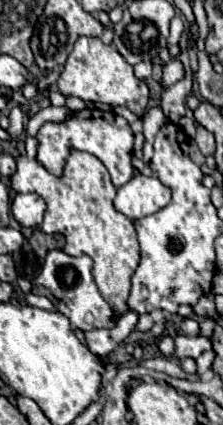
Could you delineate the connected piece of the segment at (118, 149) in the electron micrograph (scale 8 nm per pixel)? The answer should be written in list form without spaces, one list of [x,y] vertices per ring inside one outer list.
[[[81,110],[75,112],[69,120],[61,124],[43,124],[37,132],[37,142],[39,142],[39,152],[37,160],[51,172],[51,174],[61,174],[65,158],[71,148],[75,150],[85,150],[93,156],[97,156],[105,168],[111,174],[111,180],[117,188],[121,188],[125,182],[133,178],[133,166],[131,166],[131,152],[133,152],[133,132],[127,124],[125,118],[113,114],[113,112],[103,112],[103,110]]]

